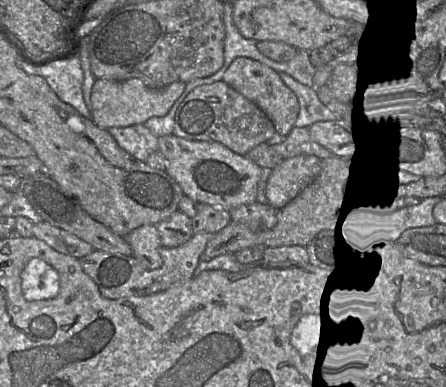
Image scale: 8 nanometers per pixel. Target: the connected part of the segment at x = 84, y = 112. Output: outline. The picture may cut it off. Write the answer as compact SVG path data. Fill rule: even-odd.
M78 53L74 58L58 60L43 67L34 67L19 59L19 66L27 74L43 77L59 99L74 107L82 116L92 117L83 97L84 72Z

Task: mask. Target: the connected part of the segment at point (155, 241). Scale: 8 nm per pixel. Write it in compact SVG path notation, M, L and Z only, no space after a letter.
M143 225L124 238L131 246L133 256L143 267L150 270L161 267L163 261L159 249L162 245L156 226Z

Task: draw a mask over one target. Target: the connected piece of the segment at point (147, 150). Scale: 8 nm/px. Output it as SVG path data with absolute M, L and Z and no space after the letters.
M144 124L112 127L108 131L121 148L138 160L145 162L151 153L158 151L159 137Z

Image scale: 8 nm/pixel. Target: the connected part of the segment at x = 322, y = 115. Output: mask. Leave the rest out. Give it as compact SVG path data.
M281 72L280 76L284 83L294 91L298 99L299 112L295 126L309 127L316 121L340 117L339 110L332 110L320 101L315 87L307 86L285 72Z

